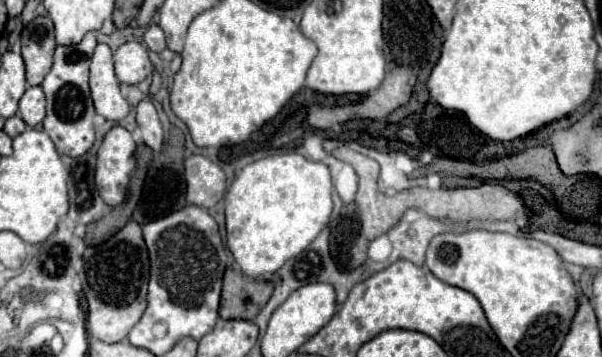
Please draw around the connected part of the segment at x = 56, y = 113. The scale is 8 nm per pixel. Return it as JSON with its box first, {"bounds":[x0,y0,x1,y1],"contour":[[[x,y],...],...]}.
{"bounds":[41,31,97,157],"contour":[[[89,31],[83,37],[83,41],[77,45],[67,45],[67,47],[59,45],[55,49],[53,67],[45,75],[45,81],[41,83],[47,97],[47,117],[43,121],[43,129],[55,143],[57,151],[69,157],[85,155],[95,141],[93,135],[95,109],[89,91],[89,63],[95,47],[97,47],[97,37],[93,31]]]}

